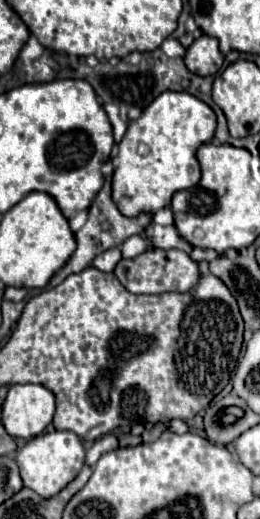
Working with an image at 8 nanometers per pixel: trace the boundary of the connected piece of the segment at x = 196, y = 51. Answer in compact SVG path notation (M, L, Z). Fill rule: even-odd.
M202 35L200 39L196 39L188 47L184 63L196 75L202 75L202 77L216 75L224 63L224 57L218 49L218 39L210 37L210 35Z

